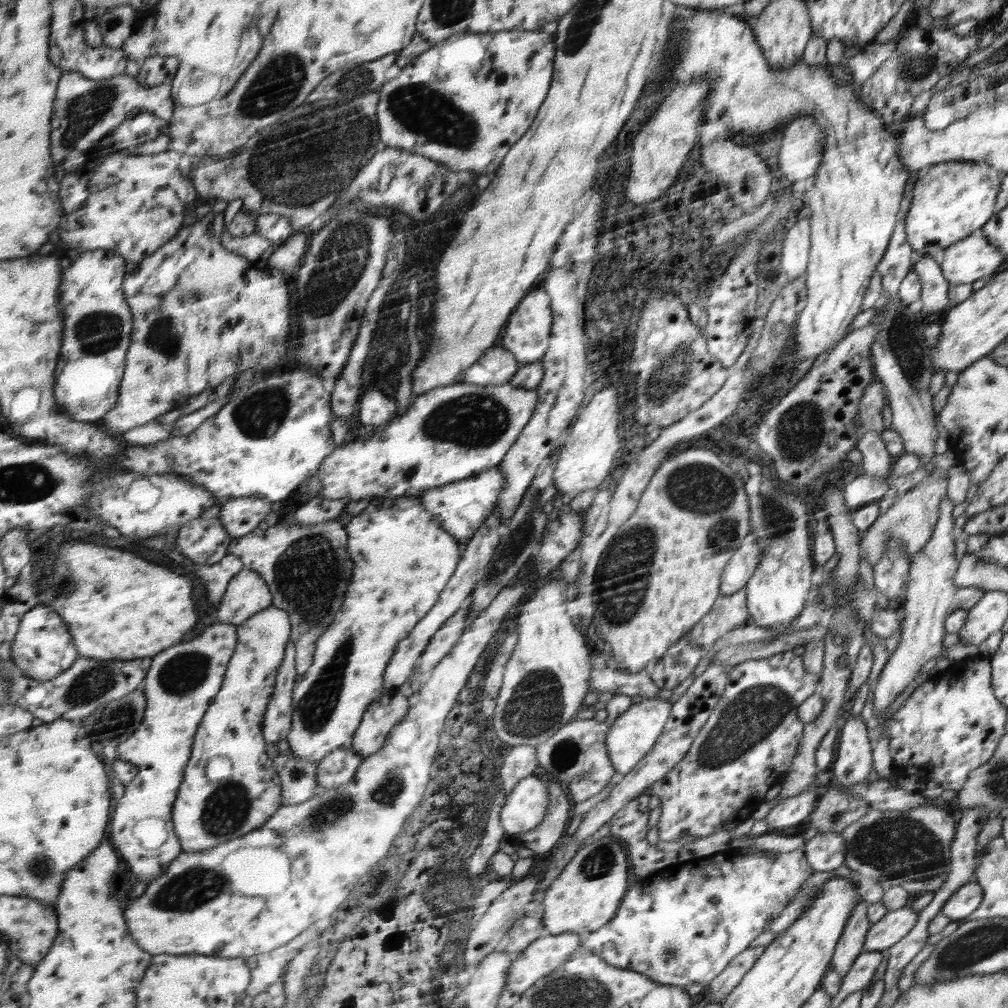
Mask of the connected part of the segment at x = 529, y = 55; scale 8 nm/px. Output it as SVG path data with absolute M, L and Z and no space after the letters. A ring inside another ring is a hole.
M537 28L536 30L514 30L514 32L492 32L490 33L462 33L454 35L447 41L434 44L430 50L420 54L416 60L410 62L402 70L394 70L387 82L379 90L380 105L378 106L378 122L381 123L381 141L386 147L398 147L409 150L414 154L420 154L426 158L432 158L436 162L441 162L447 166L448 170L457 172L458 170L471 170L480 175L493 176L494 172L500 168L506 153L521 140L529 126L536 121L537 114L545 102L545 97L553 83L553 74L556 61L554 52L557 52L556 42L552 40L549 33Z

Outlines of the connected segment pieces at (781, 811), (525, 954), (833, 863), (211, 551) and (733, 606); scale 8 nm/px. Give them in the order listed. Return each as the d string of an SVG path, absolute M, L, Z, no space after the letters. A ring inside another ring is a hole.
M811 788L798 793L797 796L780 800L764 819L768 824L768 832L782 834L796 829L798 824L804 822L815 809L814 802L816 793Z
M577 932L557 935L545 933L516 955L514 964L510 966L509 977L506 978L506 988L512 990L512 994L522 994L568 962L578 946L580 938Z
M818 833L802 847L809 865L818 872L828 872L844 865L846 846L840 833Z
M200 515L179 532L177 547L196 564L212 566L230 555L234 540L222 519Z
M743 587L735 594L718 598L713 609L690 630L689 643L701 646L706 652L718 638L749 621L746 590Z

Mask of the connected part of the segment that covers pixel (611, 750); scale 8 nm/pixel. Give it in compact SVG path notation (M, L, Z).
M643 698L639 703L630 705L630 708L614 721L608 729L606 746L610 760L619 776L636 768L641 758L652 752L653 746L657 744L664 732L665 722L672 715L672 706L673 704L666 699Z

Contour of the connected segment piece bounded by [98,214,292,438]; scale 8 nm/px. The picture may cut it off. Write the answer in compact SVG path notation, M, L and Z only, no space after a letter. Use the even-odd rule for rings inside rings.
M208 214L200 219L195 219L193 223L188 223L180 233L177 234L176 238L173 238L166 246L163 246L160 250L153 254L152 257L148 257L144 262L142 262L142 267L132 274L126 274L126 282L124 282L124 292L126 292L126 298L128 302L133 307L133 315L135 318L135 333L133 336L133 345L130 347L129 356L128 356L128 366L125 370L125 380L121 384L121 398L118 401L117 408L114 409L108 416L100 419L98 423L101 423L103 426L107 427L107 430L111 431L111 434L114 436L122 437L129 433L131 430L137 429L140 426L148 425L149 422L152 422L158 418L158 416L164 416L172 410L181 409L186 402L188 402L194 396L202 394L206 388L214 388L220 386L227 378L236 377L244 370L252 368L256 379L260 379L258 376L264 374L264 372L274 372L278 370L284 362L286 362L286 356L288 356L288 336L290 336L290 292L292 292L292 286L290 286L290 280L286 273L275 271L274 276L268 272L268 270L256 270L252 266L252 262L248 259L244 259L242 256L237 256L231 250L224 248L222 246L222 240L220 239L219 233L217 230L212 230L212 221L215 219L213 215ZM194 246L202 246L204 248L204 254L190 266L186 268L186 272L182 274L182 280L180 284L176 286L172 292L169 294L148 294L144 292L144 287L148 282L148 279L168 258L174 256L180 250L188 250L189 248L194 248Z

